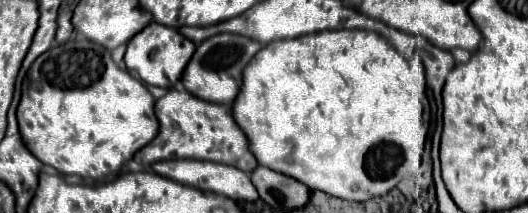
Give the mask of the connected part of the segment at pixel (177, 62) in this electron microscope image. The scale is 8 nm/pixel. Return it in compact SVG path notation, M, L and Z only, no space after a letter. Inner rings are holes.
M150 22L142 32L138 32L130 42L124 56L126 68L136 70L140 80L150 86L174 88L182 80L182 68L186 68L186 60L194 54L194 42L186 40L178 30Z

